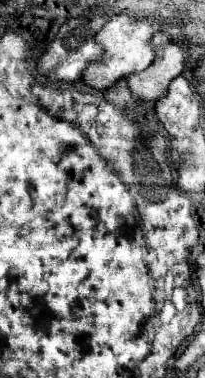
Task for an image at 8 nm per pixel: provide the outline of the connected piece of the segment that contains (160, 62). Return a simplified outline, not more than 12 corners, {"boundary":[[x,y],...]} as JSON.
{"boundary":[[156,33],[154,63],[128,77],[132,93],[164,97],[182,73],[186,51],[168,33]]}

